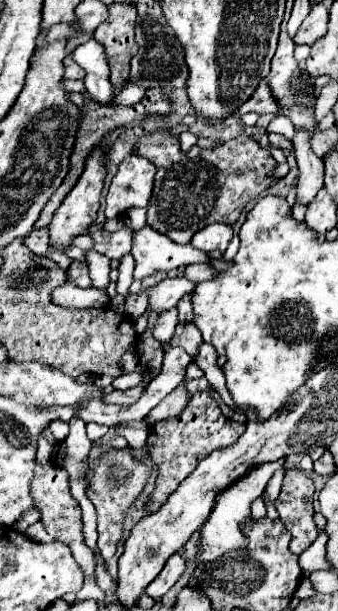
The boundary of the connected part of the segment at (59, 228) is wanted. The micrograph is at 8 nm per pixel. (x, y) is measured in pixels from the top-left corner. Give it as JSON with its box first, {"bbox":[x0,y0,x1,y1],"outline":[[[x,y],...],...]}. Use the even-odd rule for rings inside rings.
{"bbox":[48,142,108,248],"outline":[[[100,142],[98,146],[92,148],[92,152],[86,158],[84,164],[84,172],[80,174],[76,186],[70,190],[70,194],[64,198],[64,202],[60,204],[60,208],[54,212],[52,222],[48,224],[50,230],[50,244],[52,246],[60,246],[60,248],[68,248],[72,236],[84,234],[86,228],[90,226],[90,222],[96,218],[98,206],[100,206],[100,194],[104,188],[104,178],[106,178],[106,160],[108,160],[108,150],[104,148],[104,142]]]}

